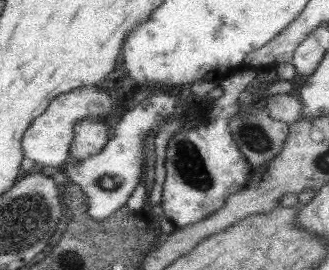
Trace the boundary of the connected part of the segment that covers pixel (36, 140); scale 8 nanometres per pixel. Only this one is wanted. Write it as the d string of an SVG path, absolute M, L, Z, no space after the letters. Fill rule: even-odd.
M95 86L77 87L77 90L69 91L55 97L46 110L38 115L31 125L25 130L21 140L21 149L27 159L35 163L35 167L59 167L65 165L65 161L72 160L69 148L73 141L75 122L89 118L89 105L95 103L99 113L107 113L111 109L111 99L107 93L99 91Z

